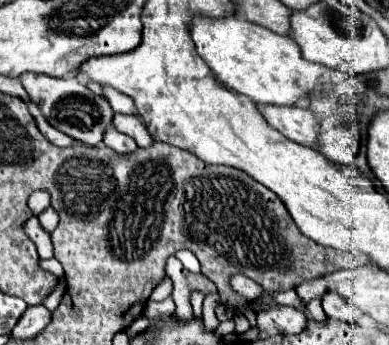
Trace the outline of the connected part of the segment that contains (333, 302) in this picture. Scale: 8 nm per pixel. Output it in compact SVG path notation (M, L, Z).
M326 292L326 296L322 296L322 308L324 308L328 318L342 320L342 322L348 322L348 324L358 324L358 320L362 318L362 312L358 312L358 308L350 306L336 292Z

